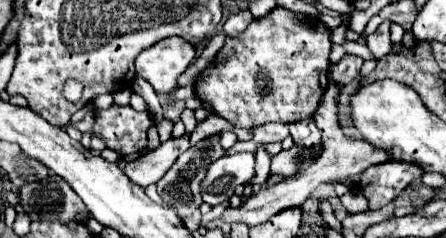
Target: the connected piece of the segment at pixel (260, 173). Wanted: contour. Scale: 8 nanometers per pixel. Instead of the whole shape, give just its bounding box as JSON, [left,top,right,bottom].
[252,143,271,185]

